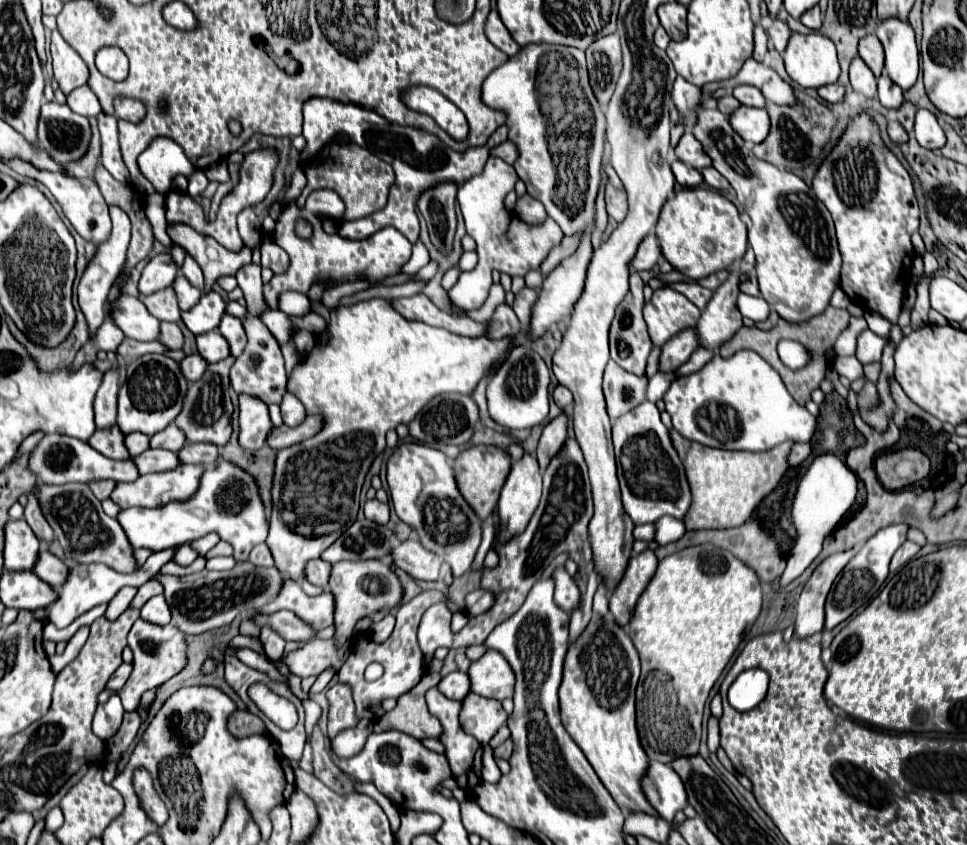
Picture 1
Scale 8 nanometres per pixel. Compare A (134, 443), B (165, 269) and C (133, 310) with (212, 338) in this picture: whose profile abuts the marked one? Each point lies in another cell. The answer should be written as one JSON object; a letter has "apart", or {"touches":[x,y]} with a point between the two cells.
{"A":"apart","B":"apart","C":"apart"}

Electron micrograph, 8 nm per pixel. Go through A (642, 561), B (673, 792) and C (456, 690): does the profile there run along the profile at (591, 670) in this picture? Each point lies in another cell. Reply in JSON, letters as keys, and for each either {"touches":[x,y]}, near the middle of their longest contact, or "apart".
{"A":{"touches":[616,621]},"B":{"touches":[642,791]},"C":"apart"}

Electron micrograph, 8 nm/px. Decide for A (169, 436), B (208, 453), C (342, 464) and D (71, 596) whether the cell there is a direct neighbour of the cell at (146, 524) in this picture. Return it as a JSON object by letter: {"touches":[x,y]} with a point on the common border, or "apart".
{"A":"apart","B":{"touches":[213,465]},"C":{"touches":[267,532]},"D":{"touches":[163,549]}}

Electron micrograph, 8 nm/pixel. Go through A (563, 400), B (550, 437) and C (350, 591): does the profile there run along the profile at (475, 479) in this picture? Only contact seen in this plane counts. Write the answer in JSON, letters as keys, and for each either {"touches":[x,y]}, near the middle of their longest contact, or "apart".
{"A":"apart","B":"apart","C":"apart"}

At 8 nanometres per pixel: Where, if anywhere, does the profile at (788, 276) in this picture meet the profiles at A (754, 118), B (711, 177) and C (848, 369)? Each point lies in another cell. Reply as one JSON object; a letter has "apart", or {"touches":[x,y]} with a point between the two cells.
{"A":{"touches":[738,133]},"B":{"touches":[721,175]},"C":"apart"}

